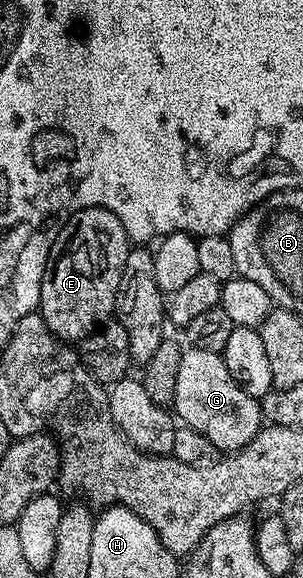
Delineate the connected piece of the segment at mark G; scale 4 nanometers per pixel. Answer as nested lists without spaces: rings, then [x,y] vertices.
[[[189,348],[182,353],[172,409],[184,425],[203,432],[218,452],[242,450],[263,428],[260,401],[239,388],[221,354],[206,350]]]

